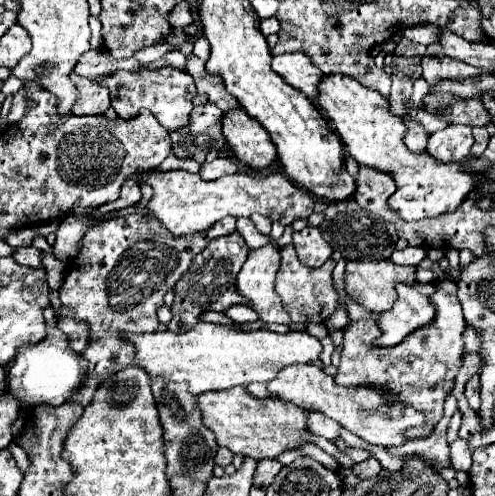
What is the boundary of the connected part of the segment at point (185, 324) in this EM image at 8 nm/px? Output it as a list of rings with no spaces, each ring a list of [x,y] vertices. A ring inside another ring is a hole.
[[[237,231],[209,241],[209,245],[191,263],[191,269],[175,285],[175,303],[171,305],[173,319],[169,321],[167,329],[173,333],[189,331],[199,321],[199,315],[203,311],[225,311],[237,303],[247,305],[247,301],[235,293],[235,277],[247,261],[247,253],[249,247]]]

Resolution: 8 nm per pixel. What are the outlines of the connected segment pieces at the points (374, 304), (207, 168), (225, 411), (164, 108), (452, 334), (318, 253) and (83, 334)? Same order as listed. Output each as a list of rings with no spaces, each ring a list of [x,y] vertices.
[[[349,261],[345,271],[345,291],[351,299],[371,313],[383,313],[393,307],[395,285],[415,283],[415,267],[395,265],[391,261]]]
[[[217,157],[211,163],[203,163],[199,175],[205,181],[215,181],[215,179],[219,179],[223,175],[235,175],[235,173],[239,173],[239,167],[237,167],[237,163],[233,159],[229,159],[229,157]]]
[[[239,389],[211,391],[197,397],[203,413],[203,423],[215,433],[217,445],[227,447],[233,453],[241,453],[253,459],[275,459],[289,449],[301,449],[311,443],[307,437],[307,409],[297,405],[283,405],[283,401],[255,399]]]
[[[159,67],[159,69],[141,69],[141,71],[115,71],[101,79],[105,87],[111,91],[111,107],[123,119],[133,117],[141,109],[149,109],[155,119],[167,129],[179,129],[187,125],[189,113],[193,109],[195,97],[195,83],[187,71],[175,67]]]
[[[447,271],[445,279],[433,281],[433,285],[437,291],[429,299],[435,305],[435,319],[429,325],[407,335],[405,341],[395,345],[395,349],[379,349],[371,345],[371,341],[379,335],[373,319],[349,321],[343,327],[343,369],[339,369],[335,375],[335,381],[339,385],[383,385],[389,395],[395,395],[395,405],[387,405],[387,413],[399,413],[403,405],[427,413],[427,425],[421,425],[419,429],[411,429],[411,433],[407,433],[407,437],[411,439],[427,437],[437,421],[443,417],[445,395],[453,389],[453,381],[463,359],[461,335],[467,323],[463,319],[461,303],[457,299],[457,285]]]
[[[305,227],[293,233],[293,245],[297,257],[307,267],[321,267],[333,253],[331,245],[323,239],[317,227]]]
[[[63,317],[61,321],[57,321],[59,329],[69,337],[71,341],[71,349],[75,349],[77,353],[83,353],[89,345],[89,325],[81,319],[73,319],[73,317]]]

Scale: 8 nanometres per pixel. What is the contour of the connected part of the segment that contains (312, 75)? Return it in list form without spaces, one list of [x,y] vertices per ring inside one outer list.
[[[303,51],[273,57],[273,71],[279,73],[291,87],[303,91],[309,99],[317,99],[319,83],[325,77],[325,73],[317,69],[311,57]]]

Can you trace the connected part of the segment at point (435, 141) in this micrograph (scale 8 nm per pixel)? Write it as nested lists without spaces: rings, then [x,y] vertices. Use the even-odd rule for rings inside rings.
[[[447,125],[441,131],[435,131],[429,135],[427,151],[443,163],[449,161],[461,161],[469,155],[473,145],[473,135],[469,125]]]

